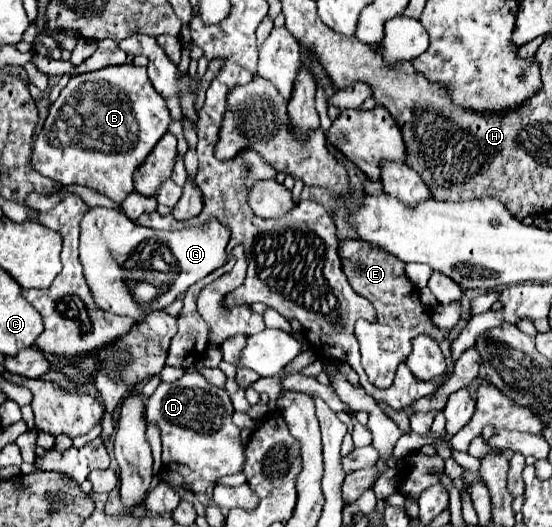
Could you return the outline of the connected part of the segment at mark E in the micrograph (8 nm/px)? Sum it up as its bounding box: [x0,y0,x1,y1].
[340,239,448,389]

